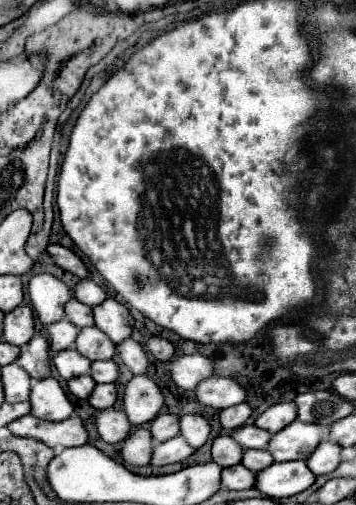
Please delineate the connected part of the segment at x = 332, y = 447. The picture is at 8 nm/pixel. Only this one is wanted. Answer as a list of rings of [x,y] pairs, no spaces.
[[[320,441],[316,451],[310,453],[310,457],[306,459],[306,465],[308,469],[314,473],[314,475],[326,475],[326,473],[332,473],[338,463],[340,463],[340,449],[336,443],[330,443],[330,441]]]

